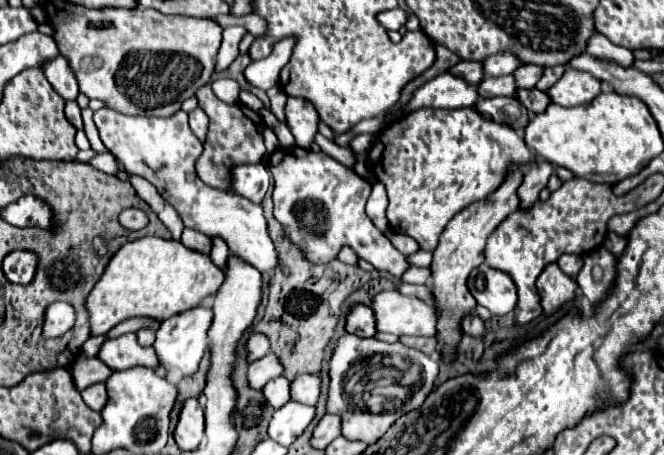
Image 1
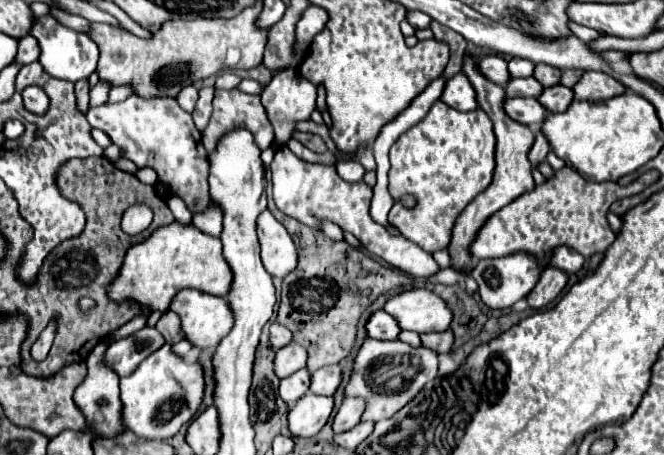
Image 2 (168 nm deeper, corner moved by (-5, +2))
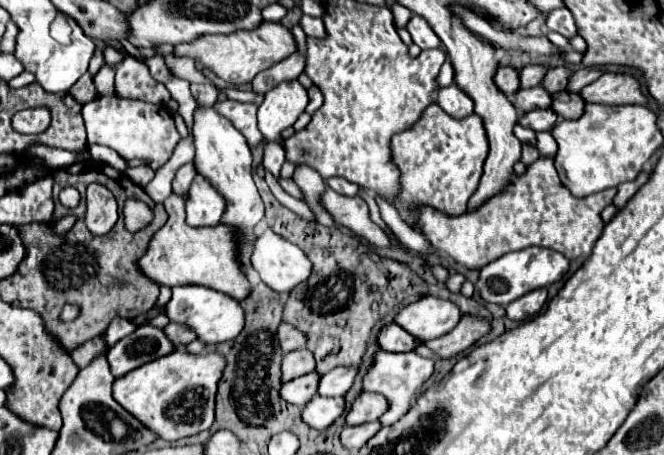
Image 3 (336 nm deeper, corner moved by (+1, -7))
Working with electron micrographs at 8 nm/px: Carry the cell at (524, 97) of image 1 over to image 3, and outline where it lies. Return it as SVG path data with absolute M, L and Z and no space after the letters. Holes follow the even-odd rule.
M561 91L557 95L553 95L553 105L551 109L561 115L563 119L577 119L581 117L581 113L585 111L585 101L579 93L569 93L569 91Z

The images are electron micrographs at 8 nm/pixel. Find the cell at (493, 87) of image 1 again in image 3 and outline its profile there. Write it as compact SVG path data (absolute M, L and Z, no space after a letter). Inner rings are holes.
M529 87L529 89L519 89L515 93L515 99L513 99L513 105L517 107L519 113L527 113L527 111L533 111L533 109L549 109L551 107L551 95L541 87Z

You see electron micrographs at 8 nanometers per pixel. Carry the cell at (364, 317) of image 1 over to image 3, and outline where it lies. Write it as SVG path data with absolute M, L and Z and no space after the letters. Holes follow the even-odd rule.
M391 323L391 325L387 325L379 331L377 343L385 351L403 351L403 353L407 353L407 351L415 351L415 347L421 341L417 341L417 337L413 337L411 333L401 329L397 323Z

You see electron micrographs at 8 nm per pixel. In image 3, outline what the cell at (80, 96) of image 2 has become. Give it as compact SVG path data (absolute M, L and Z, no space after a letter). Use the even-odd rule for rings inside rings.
M85 73L85 77L79 77L79 81L73 85L73 89L69 89L69 95L75 97L81 105L89 103L97 95L95 85L93 85L93 77L89 73Z

